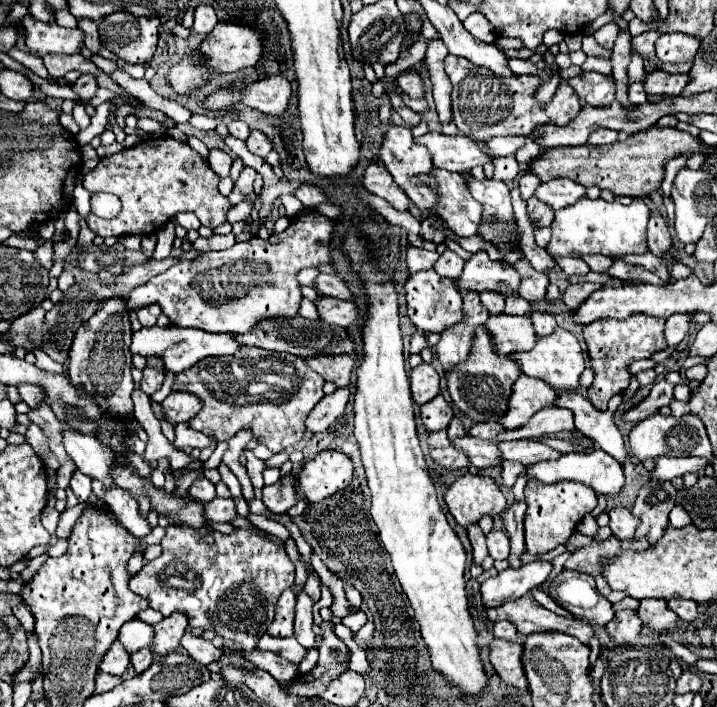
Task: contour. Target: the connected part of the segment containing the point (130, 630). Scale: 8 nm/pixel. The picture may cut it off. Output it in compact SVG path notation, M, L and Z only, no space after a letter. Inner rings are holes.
M140 618L128 620L122 628L120 628L120 636L118 640L124 644L124 648L132 654L148 644L152 644L154 640L154 626L148 622L142 622Z

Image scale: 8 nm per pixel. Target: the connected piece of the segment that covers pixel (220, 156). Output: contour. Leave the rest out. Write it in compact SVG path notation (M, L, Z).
M212 149L209 151L210 167L220 179L228 177L230 175L230 169L232 165L231 157L220 149Z

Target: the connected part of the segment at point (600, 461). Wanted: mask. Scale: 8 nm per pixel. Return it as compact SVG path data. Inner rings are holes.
M594 448L590 452L572 452L572 454L564 454L558 460L552 462L538 462L538 464L530 464L526 468L526 478L536 478L542 484L556 484L562 480L570 480L570 482L582 482L590 488L594 488L596 494L618 494L624 486L624 468L622 464L612 458L608 452Z

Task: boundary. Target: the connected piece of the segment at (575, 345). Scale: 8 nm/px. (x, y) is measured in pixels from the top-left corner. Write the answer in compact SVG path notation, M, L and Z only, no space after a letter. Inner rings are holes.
M558 328L554 334L546 336L546 338L538 338L538 344L528 350L528 352L514 352L510 354L512 360L516 360L522 368L522 372L526 376L536 376L542 378L546 384L550 384L554 390L560 392L574 392L580 388L580 376L586 368L586 358L582 352L580 342L576 340L576 336L568 330Z

